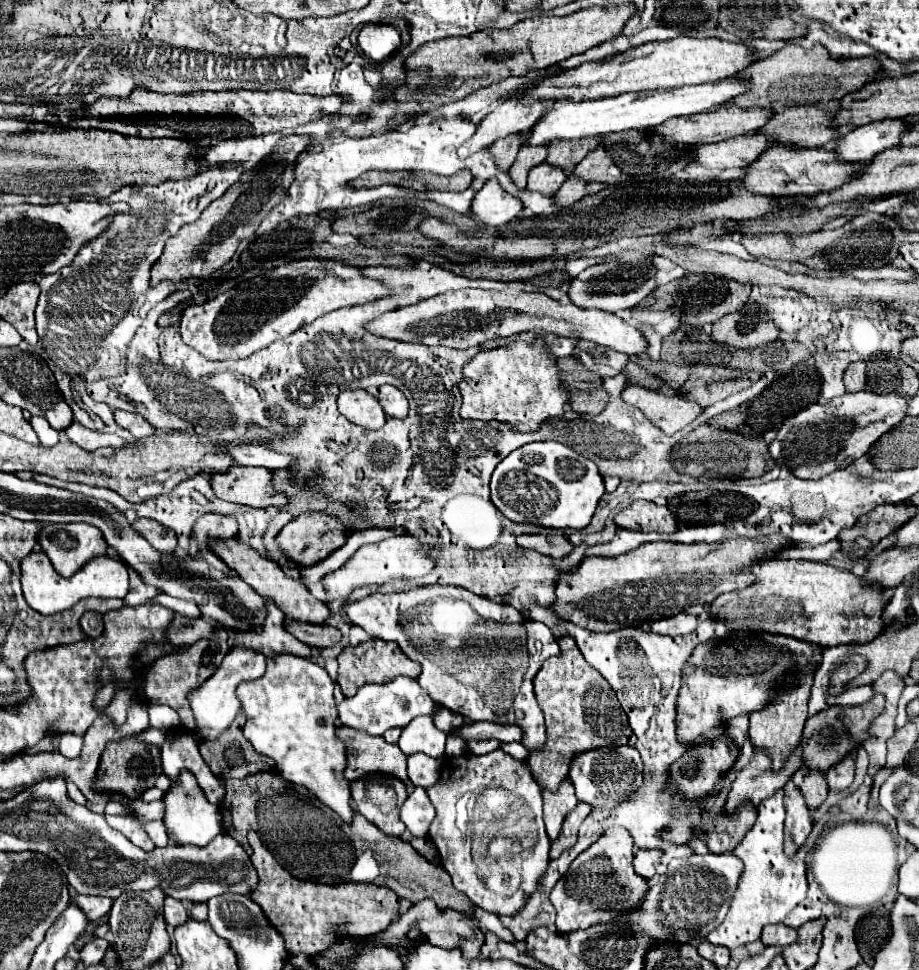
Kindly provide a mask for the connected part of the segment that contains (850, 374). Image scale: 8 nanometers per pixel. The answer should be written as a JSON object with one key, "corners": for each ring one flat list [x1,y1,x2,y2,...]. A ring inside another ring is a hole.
{"corners":[[864,360,854,362,844,370,844,386,848,392,866,390,866,384,868,384,868,364]]}

